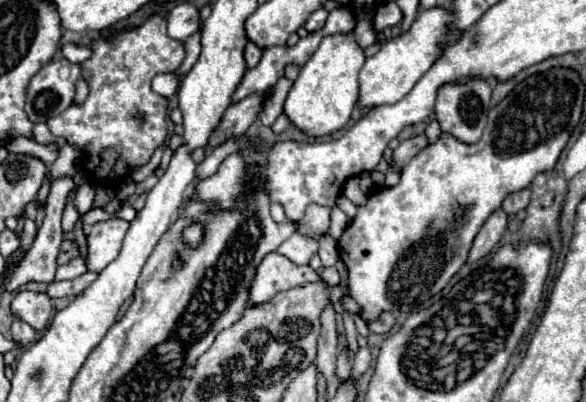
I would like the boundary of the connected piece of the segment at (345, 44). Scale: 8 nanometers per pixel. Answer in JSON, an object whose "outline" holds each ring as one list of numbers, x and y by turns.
{"outline":[[354,31,324,37,308,63,300,67,300,75,288,93,284,113,290,121,312,137,332,135,342,129,350,119,354,103,358,101,358,71,362,69,364,59,364,49,356,43]]}

